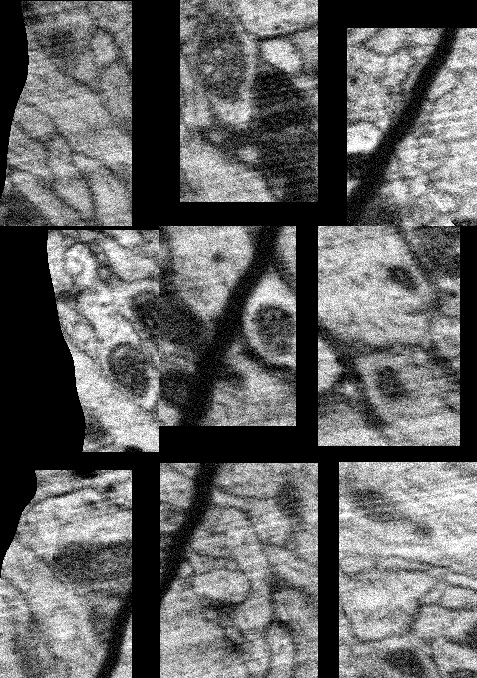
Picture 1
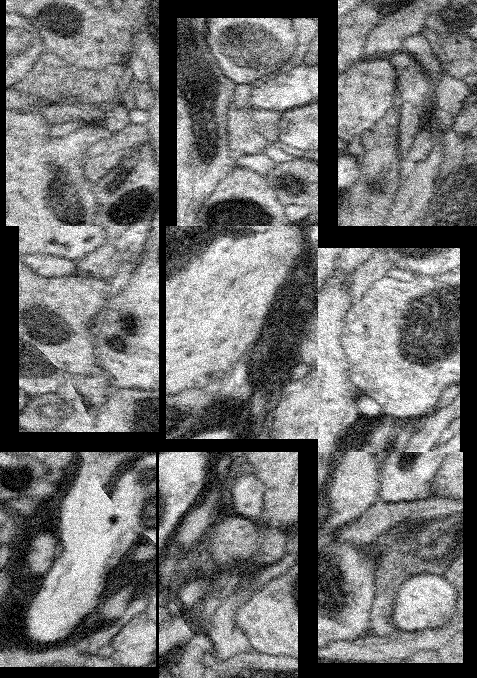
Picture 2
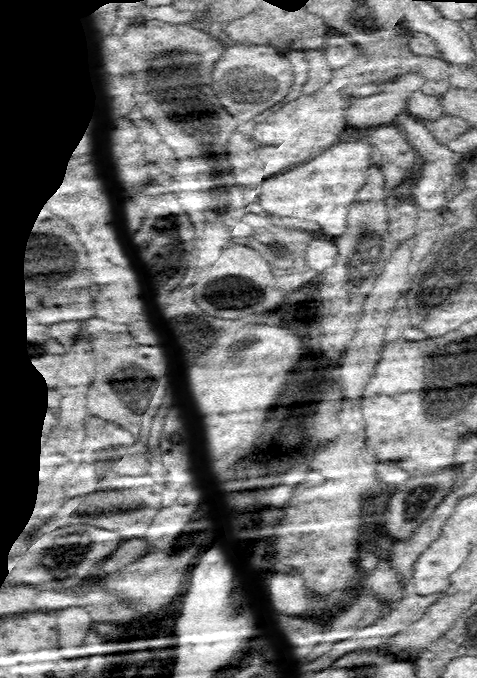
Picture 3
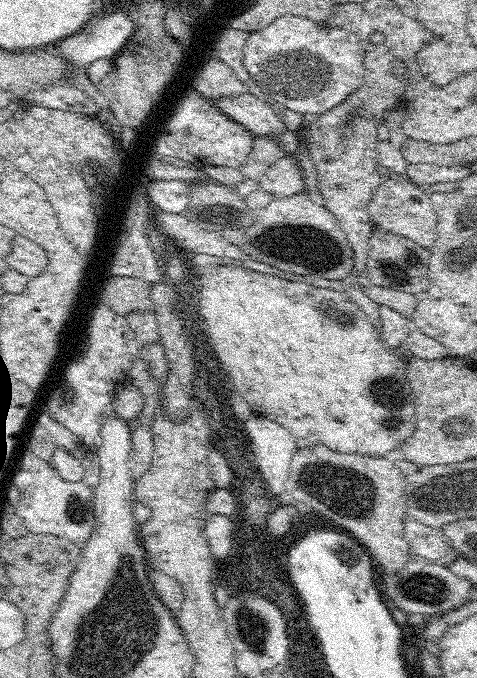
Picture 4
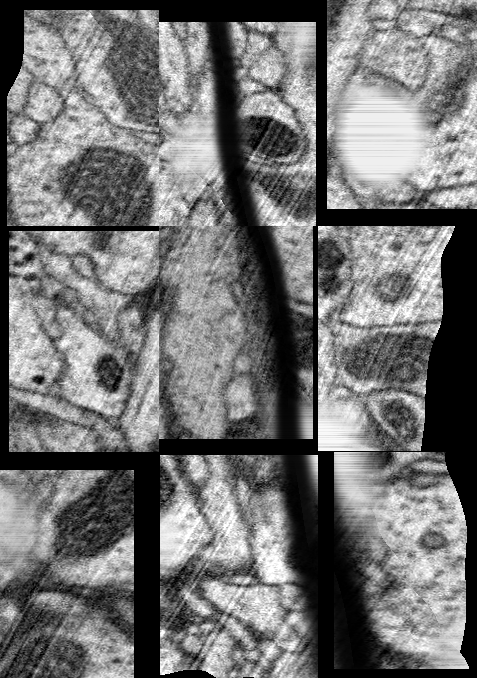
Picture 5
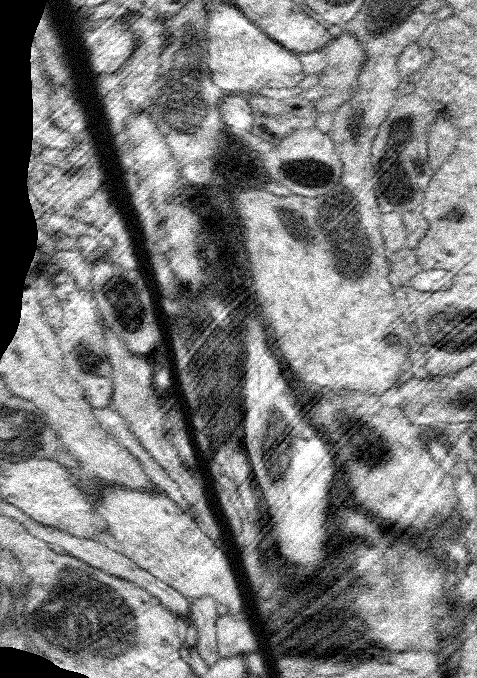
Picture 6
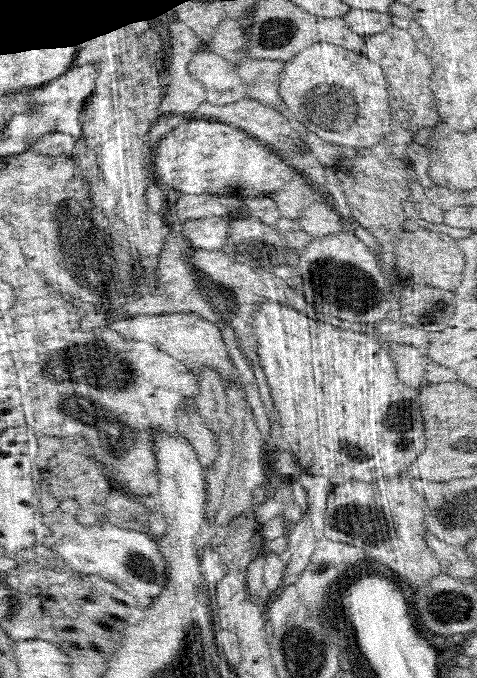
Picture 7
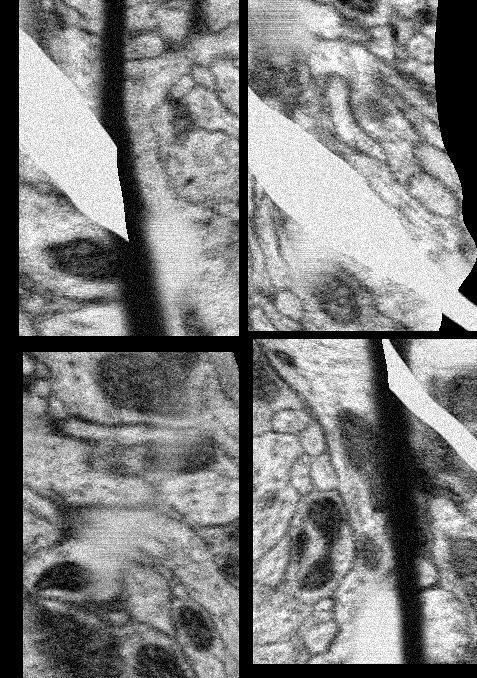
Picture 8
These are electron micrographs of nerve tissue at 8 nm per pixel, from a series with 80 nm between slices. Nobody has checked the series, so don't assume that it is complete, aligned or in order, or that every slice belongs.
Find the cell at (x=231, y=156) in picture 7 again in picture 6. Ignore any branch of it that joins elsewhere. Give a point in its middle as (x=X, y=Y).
(x=240, y=55)

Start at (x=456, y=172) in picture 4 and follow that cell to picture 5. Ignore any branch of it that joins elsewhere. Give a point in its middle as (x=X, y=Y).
(x=417, y=23)

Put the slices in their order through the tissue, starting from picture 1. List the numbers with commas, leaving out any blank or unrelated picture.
1, 8, 6, 3, 2, 5, 4, 7

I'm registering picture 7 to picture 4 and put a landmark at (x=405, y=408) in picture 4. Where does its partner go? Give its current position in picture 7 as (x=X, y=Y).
(x=411, y=428)

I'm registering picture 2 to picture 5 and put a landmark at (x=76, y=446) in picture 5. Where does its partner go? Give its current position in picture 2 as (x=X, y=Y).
(x=395, y=547)

